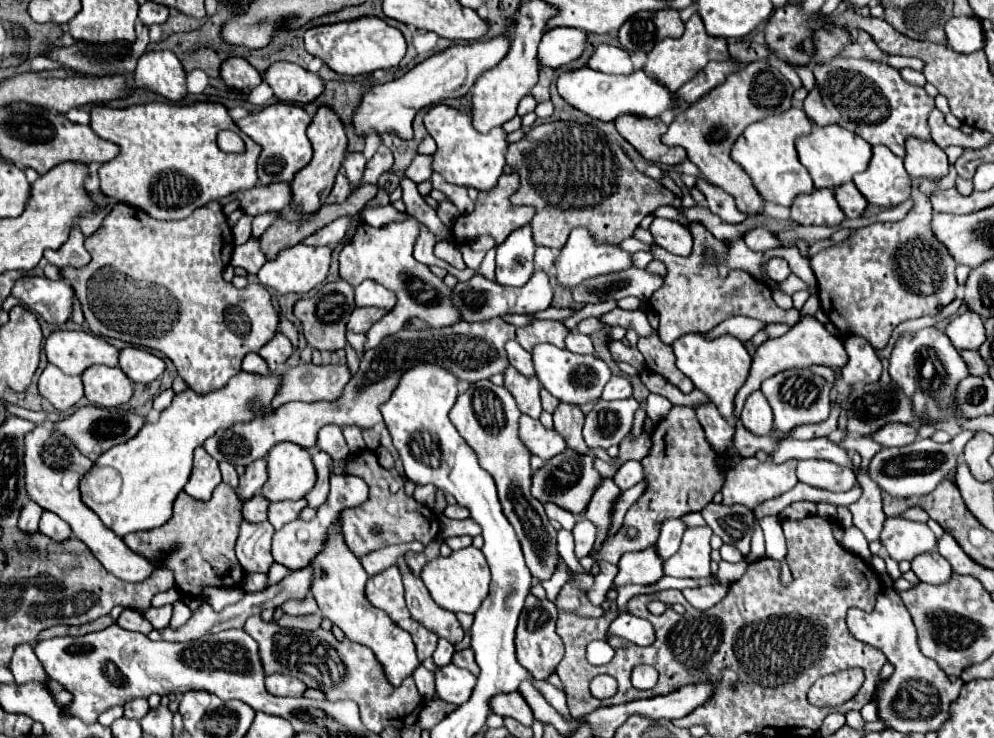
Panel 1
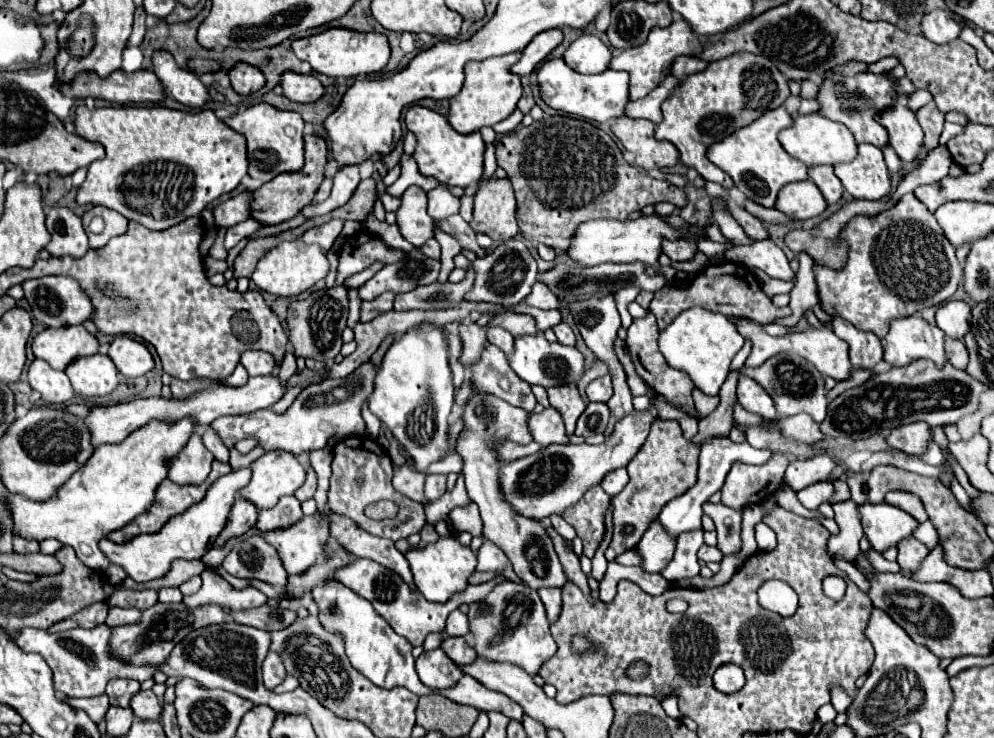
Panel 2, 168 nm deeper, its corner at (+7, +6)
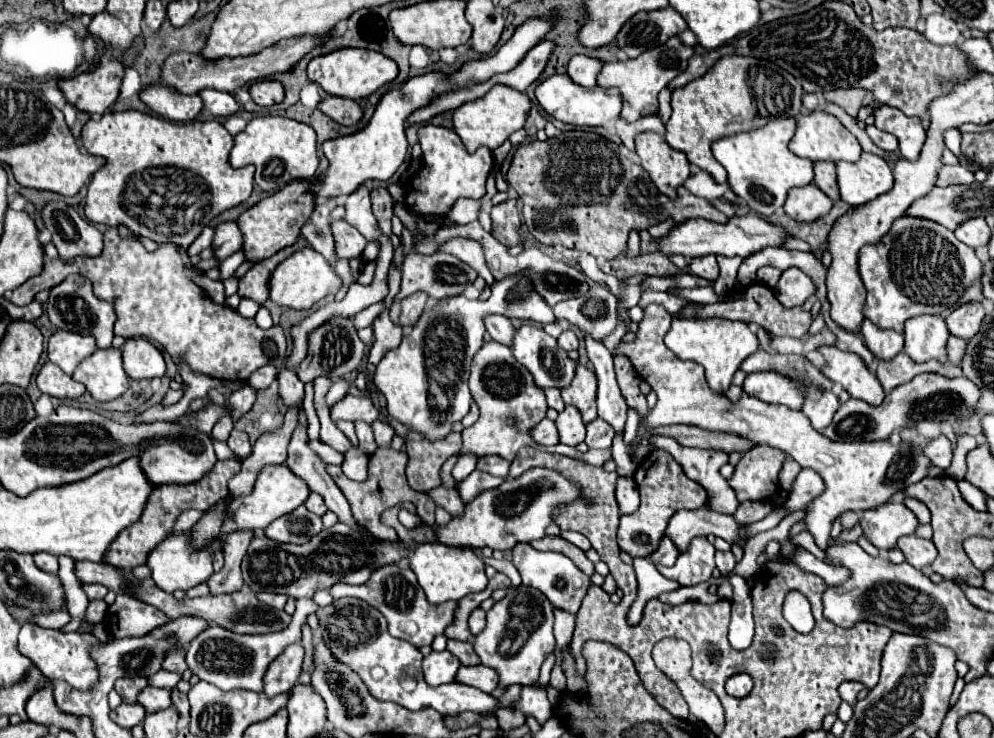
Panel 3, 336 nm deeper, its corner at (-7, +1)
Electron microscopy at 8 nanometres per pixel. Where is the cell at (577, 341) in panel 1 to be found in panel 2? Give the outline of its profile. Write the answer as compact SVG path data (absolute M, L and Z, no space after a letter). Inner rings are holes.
M560 322L558 326L554 326L554 334L556 334L556 338L558 338L560 344L566 344L566 346L574 346L576 344L576 336L574 336L572 328L568 324L564 324L564 322Z

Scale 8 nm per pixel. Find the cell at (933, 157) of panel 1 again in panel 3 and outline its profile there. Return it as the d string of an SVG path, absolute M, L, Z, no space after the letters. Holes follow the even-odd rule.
M882 105L874 109L874 125L882 131L888 131L898 137L900 141L900 155L908 161L916 161L920 157L926 131L918 117L906 117L902 111Z

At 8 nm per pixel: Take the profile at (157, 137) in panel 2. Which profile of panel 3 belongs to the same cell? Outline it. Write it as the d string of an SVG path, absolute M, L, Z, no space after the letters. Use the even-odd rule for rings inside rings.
M140 111L124 113L104 113L102 117L92 117L84 129L84 147L92 155L106 157L106 165L94 173L84 213L92 223L104 223L108 227L126 225L138 235L144 235L156 243L172 241L188 247L218 213L240 205L246 201L254 187L254 165L232 169L230 151L234 147L234 137L218 121L190 121L174 123L162 117L154 117Z

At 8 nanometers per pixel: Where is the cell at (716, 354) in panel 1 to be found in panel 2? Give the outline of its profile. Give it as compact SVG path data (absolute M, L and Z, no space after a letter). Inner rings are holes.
M690 308L678 318L674 318L670 326L660 332L658 346L672 368L688 372L698 390L708 396L716 396L728 376L732 358L744 346L744 338L724 314L712 314L702 308Z

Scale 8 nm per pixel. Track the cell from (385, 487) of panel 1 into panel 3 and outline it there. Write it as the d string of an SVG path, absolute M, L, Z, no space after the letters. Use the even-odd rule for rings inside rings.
M378 449L378 451L374 451L374 453L368 457L368 479L362 481L362 483L348 479L348 477L344 475L342 467L338 467L338 465L328 465L328 467L326 467L328 473L332 475L332 479L338 483L338 487L340 487L342 493L346 495L346 499L348 499L348 503L350 503L350 507L352 507L352 513L354 513L354 517L358 519L358 523L362 523L362 527L366 527L366 529L368 529L374 537L378 537L378 539L386 539L386 541L398 539L398 535L396 535L396 531L394 531L392 527L386 527L386 525L380 523L380 515L382 515L384 509L394 507L394 505L404 503L404 501L410 501L410 503L416 505L416 511L418 511L418 515L422 517L422 521L424 521L426 525L434 525L434 523L436 523L436 519L434 519L436 505L434 505L434 501L432 501L426 493L420 493L420 491L410 489L408 479L406 479L406 473L404 473L406 463L408 463L408 455L406 455L404 451Z

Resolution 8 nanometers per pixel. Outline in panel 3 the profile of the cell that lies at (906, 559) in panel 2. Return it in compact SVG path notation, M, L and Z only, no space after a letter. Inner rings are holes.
M906 535L898 541L898 547L906 555L906 561L916 567L926 571L930 563L936 559L936 545L928 539L920 539L916 535Z

